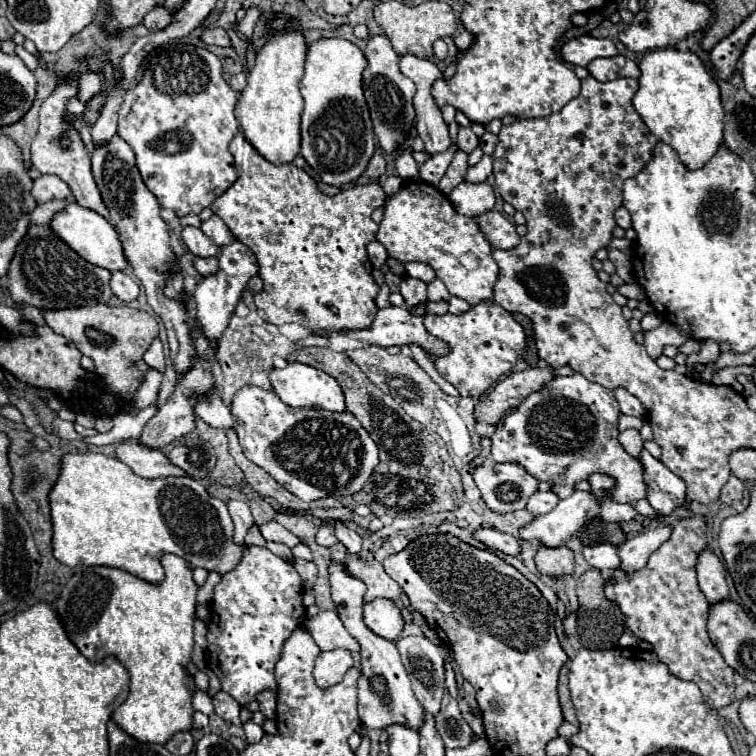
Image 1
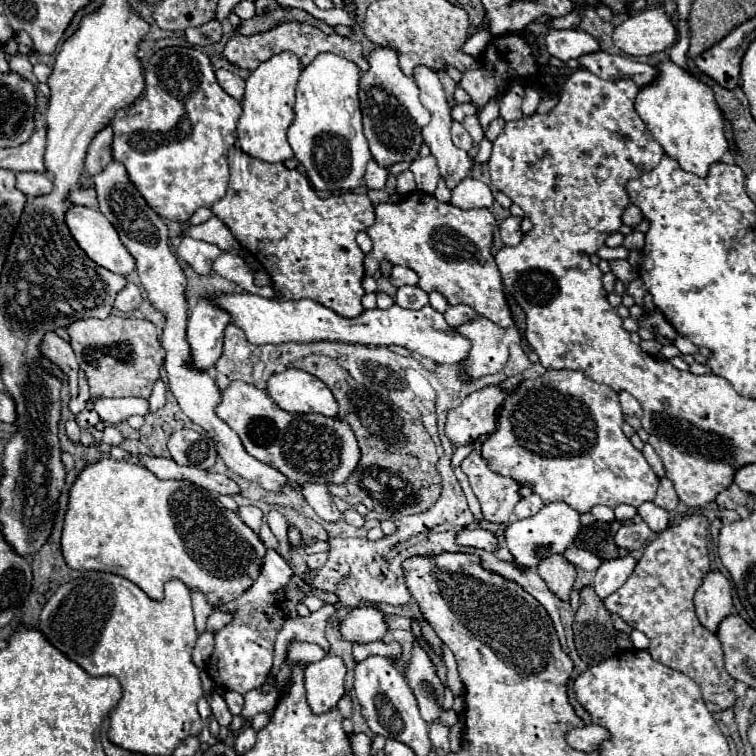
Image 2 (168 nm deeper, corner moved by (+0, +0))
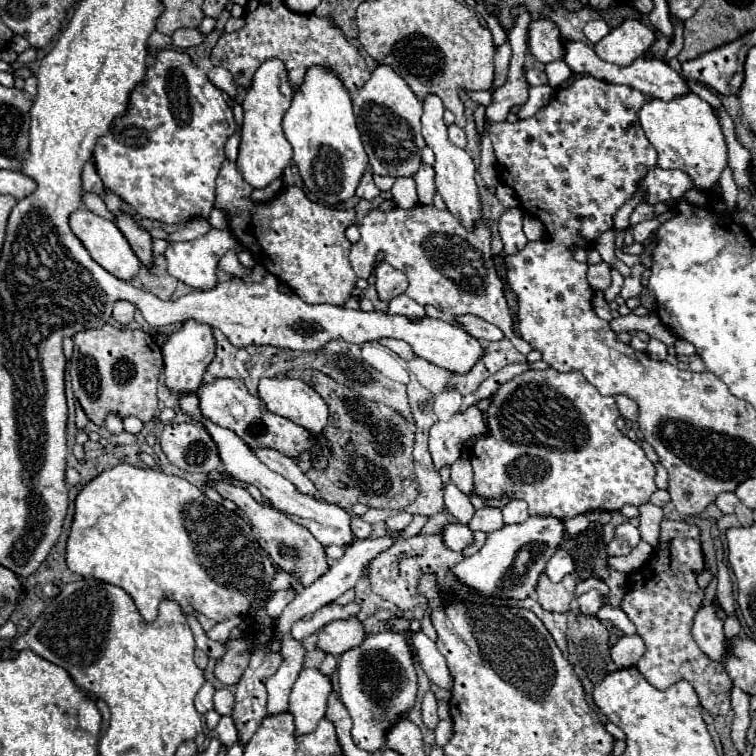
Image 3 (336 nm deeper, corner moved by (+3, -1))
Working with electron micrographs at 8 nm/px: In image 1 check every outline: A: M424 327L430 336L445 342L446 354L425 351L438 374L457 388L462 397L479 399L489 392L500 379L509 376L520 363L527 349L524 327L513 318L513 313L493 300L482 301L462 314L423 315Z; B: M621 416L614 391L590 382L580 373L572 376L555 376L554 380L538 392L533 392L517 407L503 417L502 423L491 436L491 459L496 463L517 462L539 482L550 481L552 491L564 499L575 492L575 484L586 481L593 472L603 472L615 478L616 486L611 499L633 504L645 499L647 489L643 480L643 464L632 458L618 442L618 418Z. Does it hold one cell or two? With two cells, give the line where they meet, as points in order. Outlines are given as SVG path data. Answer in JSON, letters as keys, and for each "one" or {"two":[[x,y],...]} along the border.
{"A":"one","B":"one"}

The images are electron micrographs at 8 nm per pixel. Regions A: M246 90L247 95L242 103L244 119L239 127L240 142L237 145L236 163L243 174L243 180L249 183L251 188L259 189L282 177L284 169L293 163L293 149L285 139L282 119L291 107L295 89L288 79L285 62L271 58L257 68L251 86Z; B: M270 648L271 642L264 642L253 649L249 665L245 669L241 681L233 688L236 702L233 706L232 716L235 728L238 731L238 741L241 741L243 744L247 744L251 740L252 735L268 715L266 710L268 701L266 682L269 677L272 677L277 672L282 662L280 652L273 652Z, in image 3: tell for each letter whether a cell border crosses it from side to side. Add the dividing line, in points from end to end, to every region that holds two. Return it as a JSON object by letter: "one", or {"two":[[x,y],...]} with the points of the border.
{"A":"one","B":"one"}

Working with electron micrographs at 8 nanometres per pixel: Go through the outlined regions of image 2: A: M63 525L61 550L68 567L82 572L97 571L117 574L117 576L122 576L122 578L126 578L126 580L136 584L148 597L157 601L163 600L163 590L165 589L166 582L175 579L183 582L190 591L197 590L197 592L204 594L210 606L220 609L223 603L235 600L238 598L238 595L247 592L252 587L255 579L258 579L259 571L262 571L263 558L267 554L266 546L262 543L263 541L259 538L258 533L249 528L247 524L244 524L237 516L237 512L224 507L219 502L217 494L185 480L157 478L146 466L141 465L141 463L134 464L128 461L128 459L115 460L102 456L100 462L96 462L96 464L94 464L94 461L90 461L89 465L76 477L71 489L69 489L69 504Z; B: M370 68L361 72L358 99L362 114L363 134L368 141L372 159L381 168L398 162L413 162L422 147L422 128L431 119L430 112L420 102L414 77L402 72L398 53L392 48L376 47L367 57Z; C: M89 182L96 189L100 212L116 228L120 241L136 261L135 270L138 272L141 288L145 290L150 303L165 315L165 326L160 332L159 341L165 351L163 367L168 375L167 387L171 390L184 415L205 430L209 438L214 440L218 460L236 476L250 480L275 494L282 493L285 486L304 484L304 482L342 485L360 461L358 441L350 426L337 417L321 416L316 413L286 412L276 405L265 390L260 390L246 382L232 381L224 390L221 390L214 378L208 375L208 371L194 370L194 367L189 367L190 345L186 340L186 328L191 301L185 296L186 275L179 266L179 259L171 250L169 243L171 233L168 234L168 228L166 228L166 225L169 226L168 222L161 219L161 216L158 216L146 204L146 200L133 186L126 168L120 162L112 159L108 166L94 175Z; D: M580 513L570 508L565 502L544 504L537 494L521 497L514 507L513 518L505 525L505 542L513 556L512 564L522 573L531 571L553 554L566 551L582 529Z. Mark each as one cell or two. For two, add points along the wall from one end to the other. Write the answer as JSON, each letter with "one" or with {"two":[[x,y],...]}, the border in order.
{"A":"one","B":"one","C":{"two":[[221,390],[213,411],[239,437],[251,455],[272,465],[292,484]]},"D":{"two":[[545,504],[528,517],[514,519]]}}

